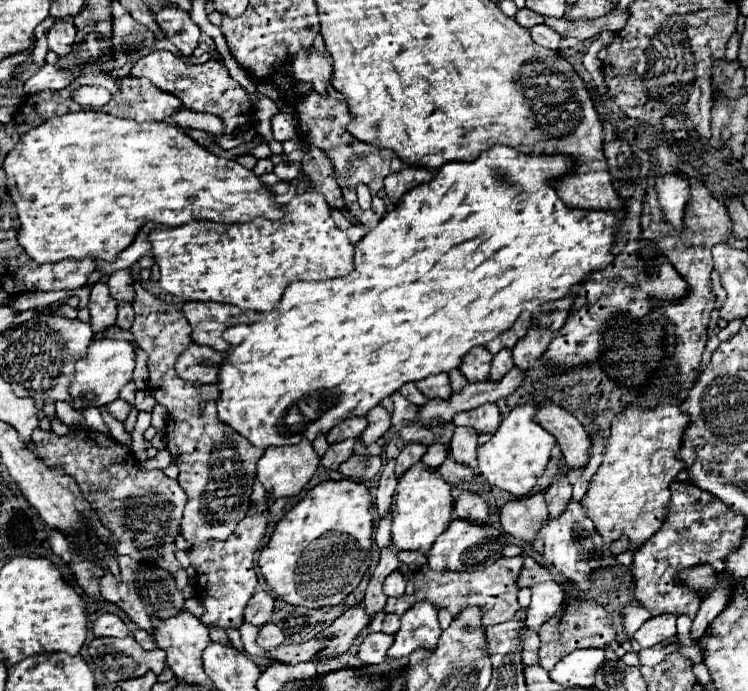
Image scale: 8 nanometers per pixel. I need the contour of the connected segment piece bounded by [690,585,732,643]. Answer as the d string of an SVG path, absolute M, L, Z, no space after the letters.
M720 585L720 587L716 587L716 591L710 593L708 599L704 599L704 603L700 605L700 611L698 611L696 619L694 619L692 631L690 631L694 643L700 639L700 635L704 635L708 623L710 623L710 621L712 621L712 619L726 607L724 603L728 601L730 589L732 589L732 585Z

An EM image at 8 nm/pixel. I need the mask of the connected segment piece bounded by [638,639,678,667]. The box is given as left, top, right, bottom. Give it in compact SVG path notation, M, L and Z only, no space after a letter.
M670 639L670 641L662 641L654 647L648 647L648 649L640 649L640 663L642 665L648 665L648 667L654 667L658 663L664 661L666 655L674 653L678 649L678 641L676 639Z

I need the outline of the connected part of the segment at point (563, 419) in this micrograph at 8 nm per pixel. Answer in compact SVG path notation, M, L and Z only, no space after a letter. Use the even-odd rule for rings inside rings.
M540 403L540 405L542 407L536 415L536 421L556 437L562 455L566 459L566 465L570 469L584 469L590 461L588 455L590 437L584 431L582 423L560 405L554 403Z

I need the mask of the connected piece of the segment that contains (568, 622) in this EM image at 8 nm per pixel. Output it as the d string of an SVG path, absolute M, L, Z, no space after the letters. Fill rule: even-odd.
M568 597L560 609L558 615L554 615L552 619L548 619L542 627L540 627L540 665L546 669L546 671L552 671L552 667L562 659L566 657L568 653L572 653L574 649L584 649L584 647L600 647L600 649L606 649L606 651L616 651L620 647L618 643L618 635L616 635L616 629L612 625L612 617L608 613L608 609L594 601L594 599L588 599L588 601L578 601L576 597ZM570 603L578 603L578 611L580 613L572 613L572 607Z

